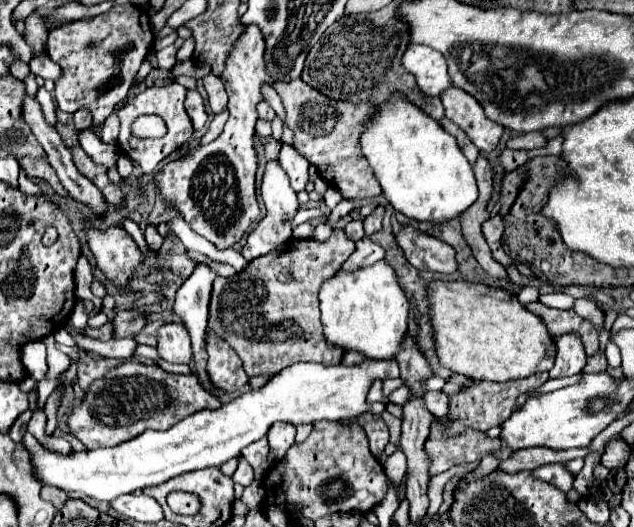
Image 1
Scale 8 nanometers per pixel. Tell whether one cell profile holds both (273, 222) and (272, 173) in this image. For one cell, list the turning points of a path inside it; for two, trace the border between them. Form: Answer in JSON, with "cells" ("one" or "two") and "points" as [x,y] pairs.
{"cells":"one","points":[[270,198]]}

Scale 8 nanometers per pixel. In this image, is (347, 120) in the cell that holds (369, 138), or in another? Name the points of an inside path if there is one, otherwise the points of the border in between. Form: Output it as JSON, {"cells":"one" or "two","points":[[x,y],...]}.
{"cells":"two","points":[[376,107],[373,113],[364,122],[361,122],[363,131],[359,134],[358,143],[382,188],[382,194]]}

